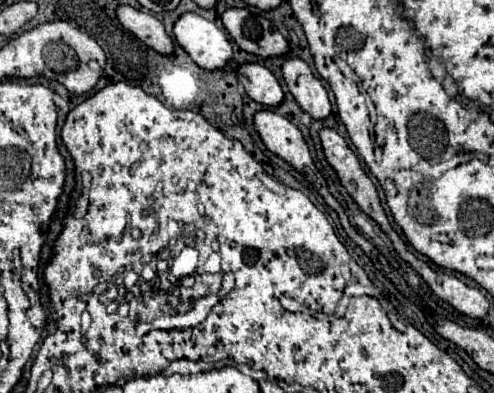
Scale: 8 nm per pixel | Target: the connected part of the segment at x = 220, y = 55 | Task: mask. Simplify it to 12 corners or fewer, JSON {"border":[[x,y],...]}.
{"border":[[199,14],[175,22],[175,38],[203,70],[233,60],[227,34]]}

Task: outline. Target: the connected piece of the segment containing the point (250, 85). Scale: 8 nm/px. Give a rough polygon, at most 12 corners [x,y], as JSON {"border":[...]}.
{"border":[[261,64],[237,70],[247,96],[267,108],[283,104],[279,80]]}

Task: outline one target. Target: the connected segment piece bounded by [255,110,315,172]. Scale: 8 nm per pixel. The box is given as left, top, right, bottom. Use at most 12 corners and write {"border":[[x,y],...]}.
{"border":[[273,110],[255,114],[263,144],[295,170],[315,168],[305,138]]}

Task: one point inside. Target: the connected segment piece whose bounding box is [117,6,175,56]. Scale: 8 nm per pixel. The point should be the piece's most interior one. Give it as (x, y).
(145, 26)

